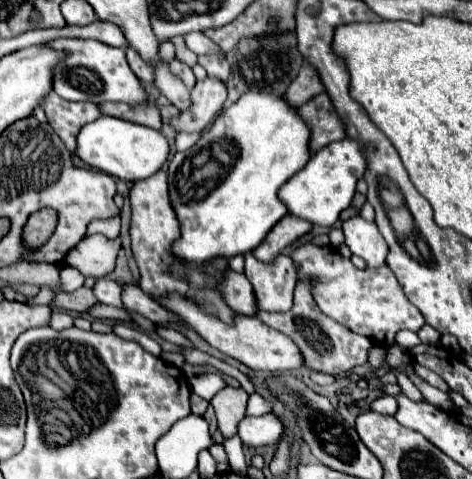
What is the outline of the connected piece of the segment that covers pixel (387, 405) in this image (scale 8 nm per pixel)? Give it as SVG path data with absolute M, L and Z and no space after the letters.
M379 397L371 403L371 411L381 413L381 415L395 415L397 399L395 397Z

